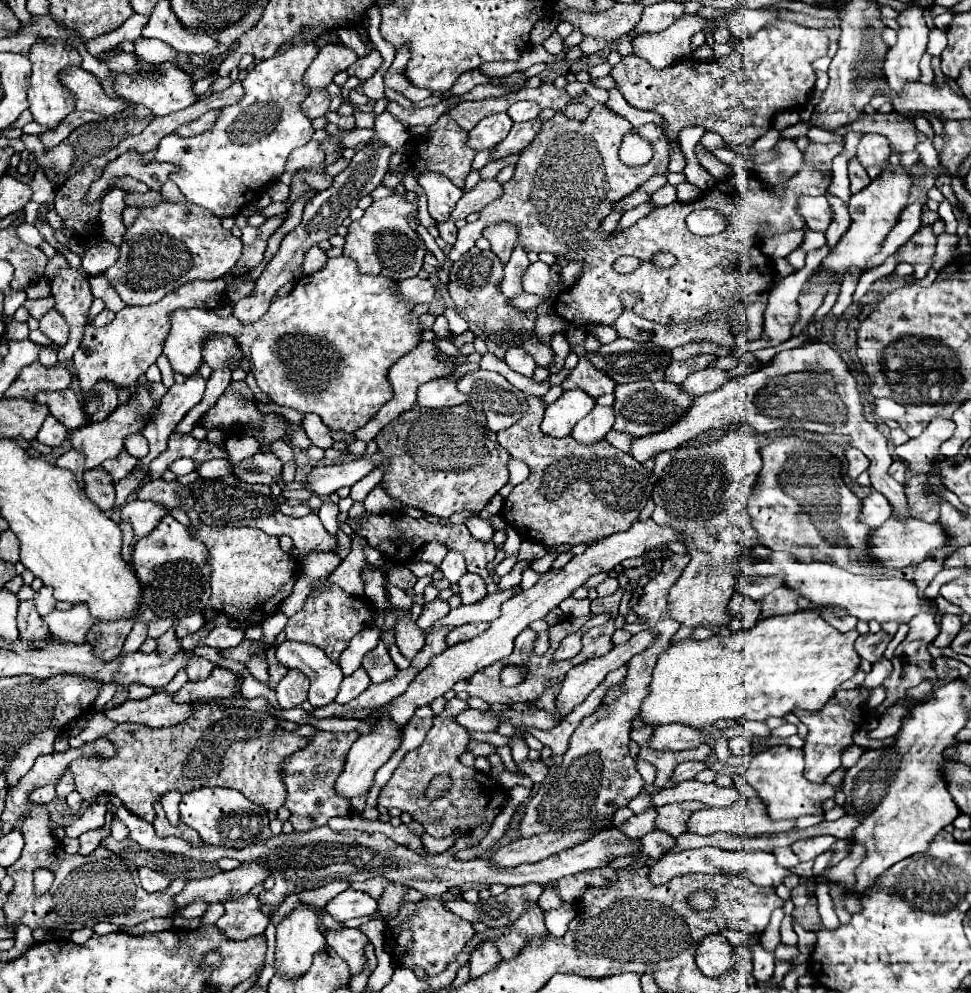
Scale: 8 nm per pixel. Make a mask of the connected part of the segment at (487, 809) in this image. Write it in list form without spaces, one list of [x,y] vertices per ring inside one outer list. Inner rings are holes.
[[[457,697],[447,701],[445,711],[435,717],[435,725],[429,731],[423,745],[409,751],[401,759],[397,771],[393,771],[393,779],[389,779],[387,783],[387,791],[379,793],[379,805],[387,809],[397,807],[401,811],[407,811],[415,821],[423,823],[425,831],[433,837],[449,837],[455,833],[471,835],[473,829],[479,827],[483,821],[493,821],[507,803],[507,793],[497,781],[493,781],[485,773],[479,773],[477,769],[465,767],[459,761],[459,757],[467,751],[469,743],[475,741],[471,737],[471,731],[461,727],[455,721],[455,717],[465,709],[469,709],[467,701],[461,701]],[[439,773],[447,773],[453,777],[453,789],[437,801],[423,799],[425,789],[429,787],[429,781],[433,779],[433,775],[439,775]]]

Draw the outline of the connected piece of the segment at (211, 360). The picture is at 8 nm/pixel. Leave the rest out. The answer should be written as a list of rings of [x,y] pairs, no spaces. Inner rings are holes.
[[[209,335],[203,343],[203,361],[211,369],[223,367],[227,361],[231,361],[231,369],[235,369],[241,359],[243,353],[231,335]]]

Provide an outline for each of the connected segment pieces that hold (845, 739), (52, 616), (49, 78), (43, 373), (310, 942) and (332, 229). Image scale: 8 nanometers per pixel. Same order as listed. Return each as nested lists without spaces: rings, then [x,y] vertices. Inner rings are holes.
[[[857,687],[853,691],[837,689],[837,695],[821,709],[821,711],[793,711],[801,723],[809,727],[807,739],[805,739],[805,777],[815,783],[823,783],[825,777],[841,767],[841,755],[849,747],[849,737],[861,727],[863,717],[859,717],[861,711],[865,711],[865,701],[869,697],[869,689]]]
[[[77,603],[67,611],[51,611],[43,617],[53,639],[61,643],[85,643],[87,631],[97,623],[97,619],[89,613],[85,603]]]
[[[43,39],[31,45],[29,49],[29,59],[33,63],[31,75],[29,75],[29,111],[33,113],[33,121],[55,129],[75,107],[73,107],[73,95],[69,91],[61,89],[61,83],[57,79],[59,71],[71,65],[81,65],[81,53],[77,49],[67,49],[65,39]]]
[[[37,361],[37,363],[31,363],[29,367],[23,367],[21,375],[5,391],[5,397],[21,397],[21,399],[31,401],[37,391],[61,391],[61,389],[67,389],[71,379],[73,377],[69,375],[67,367],[55,365],[55,367],[47,369]]]
[[[299,903],[291,913],[283,917],[277,925],[277,945],[275,945],[275,967],[283,975],[303,975],[313,961],[313,953],[325,947],[325,937],[319,931],[319,911],[307,903]]]
[[[363,145],[363,149],[357,151],[357,155],[351,159],[349,167],[343,169],[337,177],[333,177],[331,187],[325,189],[325,191],[319,191],[305,205],[301,223],[283,237],[279,251],[269,261],[269,265],[261,273],[261,277],[255,281],[253,291],[247,297],[243,297],[241,301],[237,301],[233,305],[233,317],[237,317],[243,325],[249,325],[253,321],[259,321],[267,313],[267,309],[271,305],[271,299],[275,297],[277,289],[283,287],[287,281],[297,281],[303,275],[303,257],[305,257],[305,253],[315,243],[333,237],[337,233],[337,227],[349,217],[349,211],[357,207],[357,201],[361,197],[369,195],[381,183],[381,179],[387,173],[389,157],[391,155],[393,155],[393,149],[391,147],[375,147],[375,145]]]

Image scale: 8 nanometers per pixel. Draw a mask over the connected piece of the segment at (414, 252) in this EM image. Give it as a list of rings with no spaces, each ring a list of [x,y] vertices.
[[[391,193],[385,199],[373,201],[371,207],[359,221],[349,225],[349,233],[345,237],[343,255],[351,257],[361,273],[367,275],[383,275],[393,281],[403,281],[415,277],[425,259],[425,245],[419,233],[415,231],[413,215],[417,211],[417,201],[405,201],[405,195]]]

